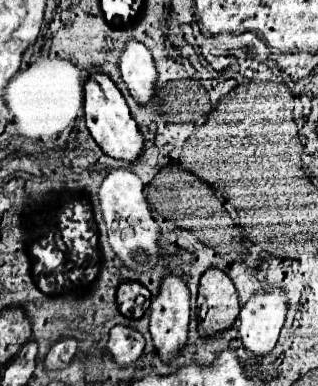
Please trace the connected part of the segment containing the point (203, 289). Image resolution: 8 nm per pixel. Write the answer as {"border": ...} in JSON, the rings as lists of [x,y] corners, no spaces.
{"border":[[[217,266],[207,268],[199,280],[197,314],[201,336],[211,336],[229,328],[239,314],[239,300],[233,280]]]}

